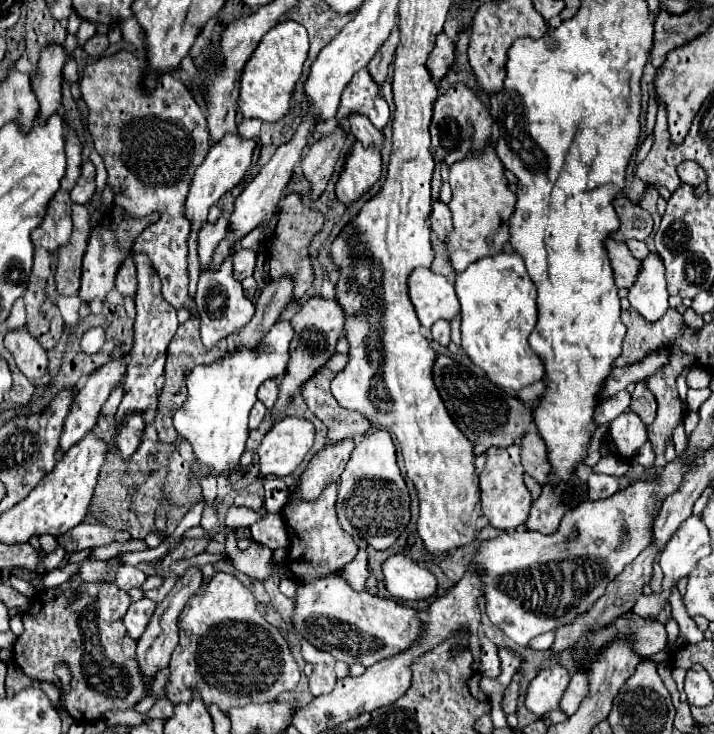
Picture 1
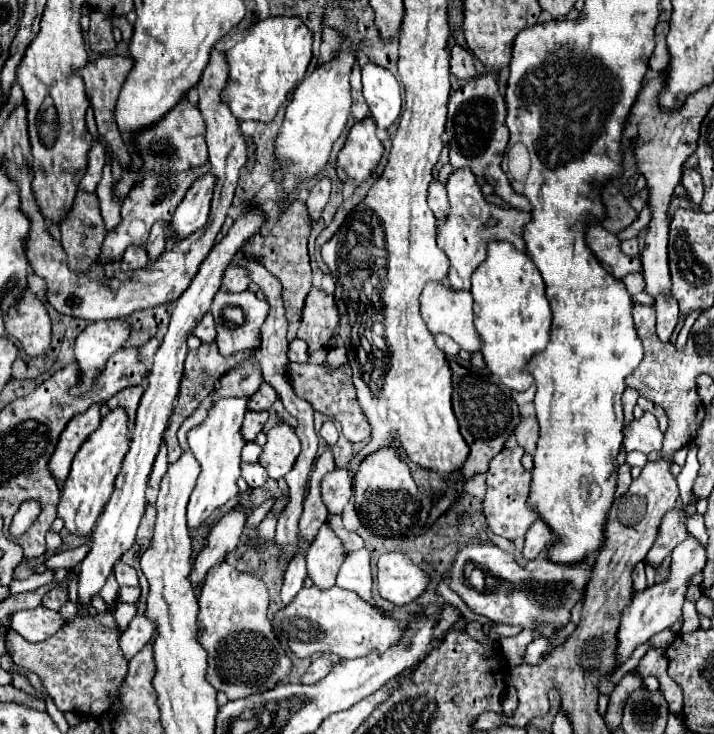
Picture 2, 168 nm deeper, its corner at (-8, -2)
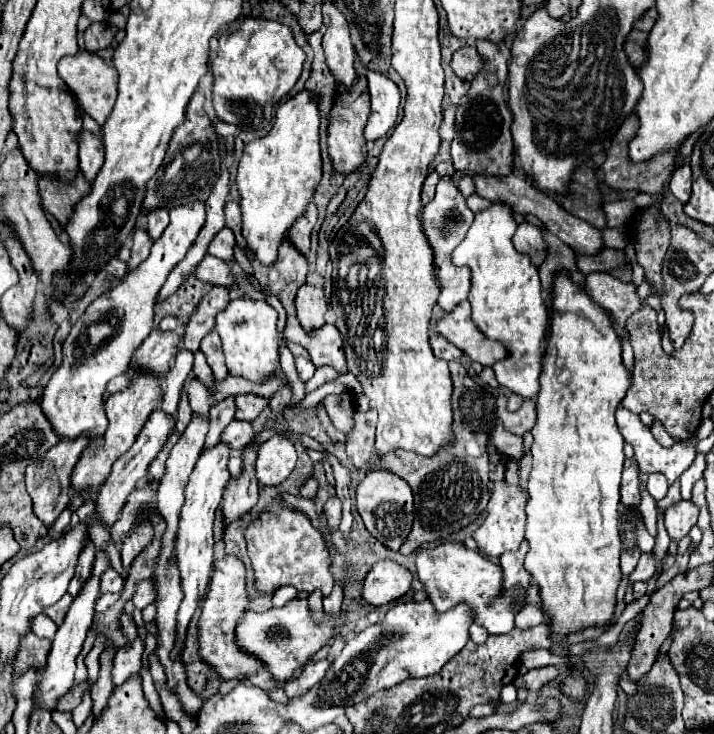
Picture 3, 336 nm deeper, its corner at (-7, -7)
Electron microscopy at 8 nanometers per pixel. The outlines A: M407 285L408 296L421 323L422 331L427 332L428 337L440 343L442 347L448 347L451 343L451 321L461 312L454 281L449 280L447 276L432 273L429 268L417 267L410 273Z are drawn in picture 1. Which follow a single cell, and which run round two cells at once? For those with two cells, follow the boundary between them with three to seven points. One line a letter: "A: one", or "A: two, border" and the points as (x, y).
A: two, border (450, 322), (446, 318), (439, 318), (427, 332)

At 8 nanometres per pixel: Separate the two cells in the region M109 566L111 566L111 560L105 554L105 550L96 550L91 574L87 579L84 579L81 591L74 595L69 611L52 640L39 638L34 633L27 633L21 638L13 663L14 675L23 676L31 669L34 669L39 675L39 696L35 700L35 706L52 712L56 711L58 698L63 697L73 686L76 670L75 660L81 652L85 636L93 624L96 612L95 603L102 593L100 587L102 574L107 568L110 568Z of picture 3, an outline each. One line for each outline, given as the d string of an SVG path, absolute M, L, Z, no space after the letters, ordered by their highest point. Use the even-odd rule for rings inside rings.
M96 550L91 574L87 579L84 579L81 591L74 595L69 611L52 639L52 648L47 658L46 669L39 676L39 696L35 700L35 706L52 712L56 711L58 698L63 697L73 686L76 670L75 660L79 652L81 652L83 641L86 639L85 636L87 636L87 632L93 624L93 617L96 612L95 603L102 593L100 587L102 574L107 568L110 568L109 566L111 566L111 560L105 554L105 550Z
M27 633L21 638L18 653L14 659L14 675L23 676L31 669L34 669L39 676L43 674L51 648L52 640Z

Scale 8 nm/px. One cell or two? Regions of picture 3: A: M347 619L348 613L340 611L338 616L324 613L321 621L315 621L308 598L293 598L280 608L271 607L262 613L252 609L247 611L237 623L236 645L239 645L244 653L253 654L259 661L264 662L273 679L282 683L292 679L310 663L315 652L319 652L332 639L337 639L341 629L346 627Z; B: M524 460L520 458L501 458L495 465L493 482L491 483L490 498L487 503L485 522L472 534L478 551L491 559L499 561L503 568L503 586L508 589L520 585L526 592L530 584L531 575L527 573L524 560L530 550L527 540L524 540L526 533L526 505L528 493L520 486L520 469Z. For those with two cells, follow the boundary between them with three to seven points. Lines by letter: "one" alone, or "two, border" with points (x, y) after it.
A: one
B: two, border (524, 540), (516, 549), (505, 551), (497, 560)

